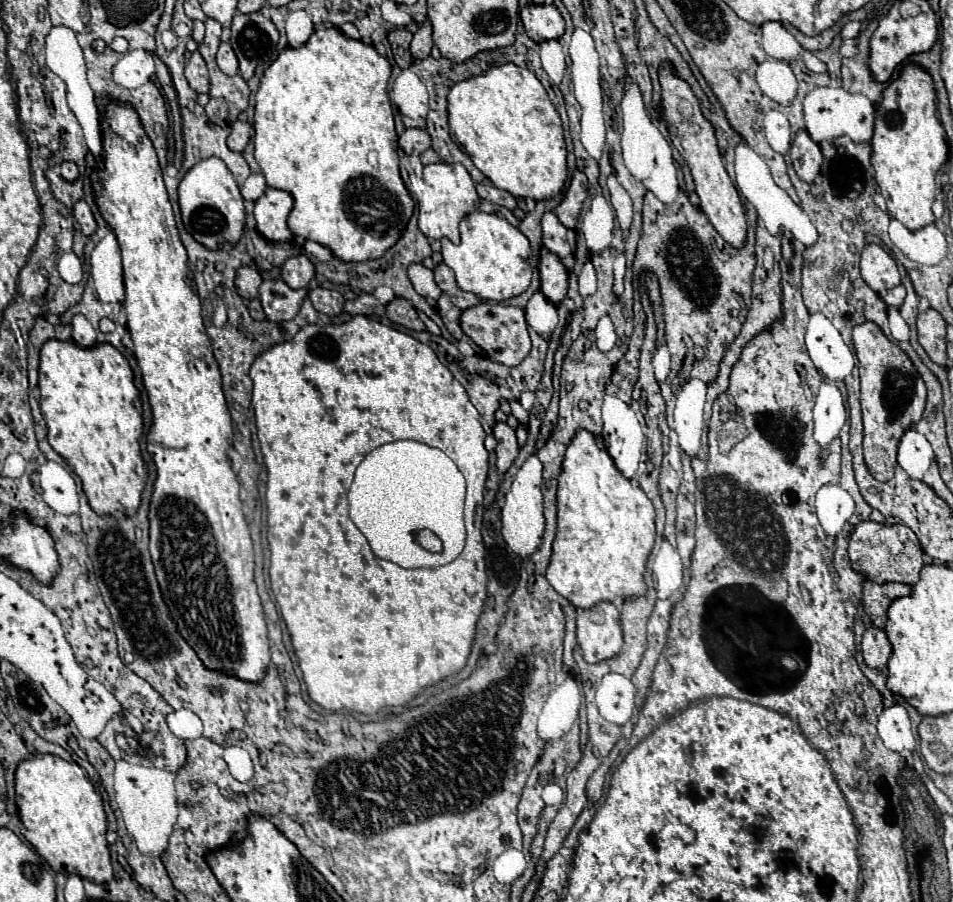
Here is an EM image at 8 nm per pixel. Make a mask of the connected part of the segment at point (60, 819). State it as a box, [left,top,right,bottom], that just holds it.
[16,755,114,883]

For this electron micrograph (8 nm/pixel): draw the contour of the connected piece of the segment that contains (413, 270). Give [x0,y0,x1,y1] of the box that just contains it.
[408,263,442,299]

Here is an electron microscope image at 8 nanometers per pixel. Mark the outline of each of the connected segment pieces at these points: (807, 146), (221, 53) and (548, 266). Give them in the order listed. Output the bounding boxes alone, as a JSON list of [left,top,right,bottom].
[[790,131,822,183],[216,43,238,75],[540,251,568,305]]

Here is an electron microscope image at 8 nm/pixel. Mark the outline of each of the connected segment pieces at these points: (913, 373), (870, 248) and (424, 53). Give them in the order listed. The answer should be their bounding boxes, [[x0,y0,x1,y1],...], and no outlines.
[[852,323,926,481],[860,243,900,295],[410,23,432,61]]

